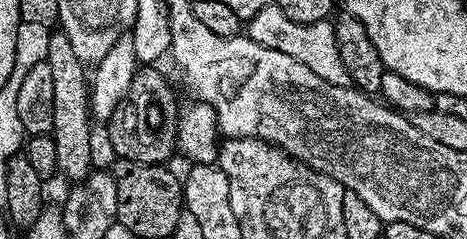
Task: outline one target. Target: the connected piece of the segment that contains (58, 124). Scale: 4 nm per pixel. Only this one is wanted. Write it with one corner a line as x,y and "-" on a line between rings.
52,31
48,34
48,55
47,63
54,75
54,123
52,124
51,135
58,147
58,170
65,173
70,182
80,183
89,174
92,161
92,131
88,127
90,122
90,89
88,81
84,79
84,67
80,63
81,54
72,46
71,39
64,32

